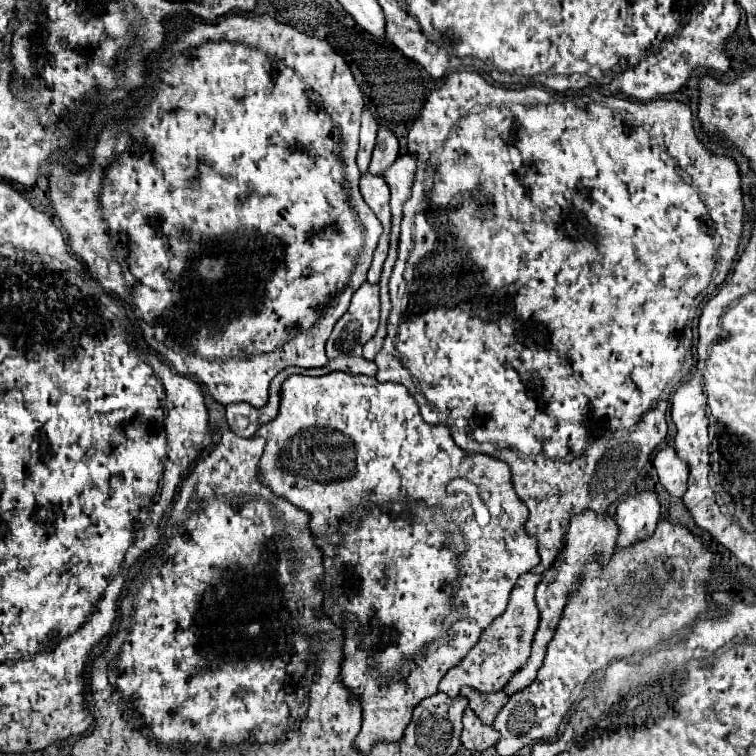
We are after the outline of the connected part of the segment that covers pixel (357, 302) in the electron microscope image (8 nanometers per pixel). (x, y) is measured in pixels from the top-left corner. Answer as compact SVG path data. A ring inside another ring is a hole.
M362 283L352 295L348 311L338 319L330 339L326 341L326 355L334 359L338 355L362 355L364 343L374 337L380 321L380 297L378 285Z

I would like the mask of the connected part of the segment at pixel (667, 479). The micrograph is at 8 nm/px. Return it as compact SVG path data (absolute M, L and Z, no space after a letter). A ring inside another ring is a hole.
M668 445L656 453L654 467L658 471L660 483L668 489L670 495L682 497L686 493L686 481L688 481L690 467L686 467L686 461L678 459L672 445Z

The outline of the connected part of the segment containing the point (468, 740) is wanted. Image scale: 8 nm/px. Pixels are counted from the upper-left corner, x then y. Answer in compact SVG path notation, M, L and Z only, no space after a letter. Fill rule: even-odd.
M466 707L464 711L464 729L462 729L462 743L466 749L488 749L492 745L496 745L500 733L490 725L486 727L476 715L474 711L470 711L470 707Z

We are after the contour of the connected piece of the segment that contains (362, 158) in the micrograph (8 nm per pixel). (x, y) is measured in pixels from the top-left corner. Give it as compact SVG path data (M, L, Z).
M364 107L362 109L362 127L360 127L360 149L358 149L358 167L360 167L360 173L368 171L370 155L372 155L374 141L376 141L376 131L378 131L378 121L372 115L370 107Z

